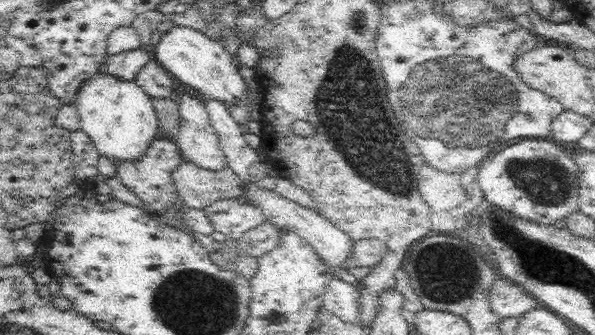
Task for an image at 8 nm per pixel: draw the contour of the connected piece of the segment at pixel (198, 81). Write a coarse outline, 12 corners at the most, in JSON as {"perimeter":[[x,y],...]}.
{"perimeter":[[174,25],[157,61],[228,105],[248,86],[222,42]]}

